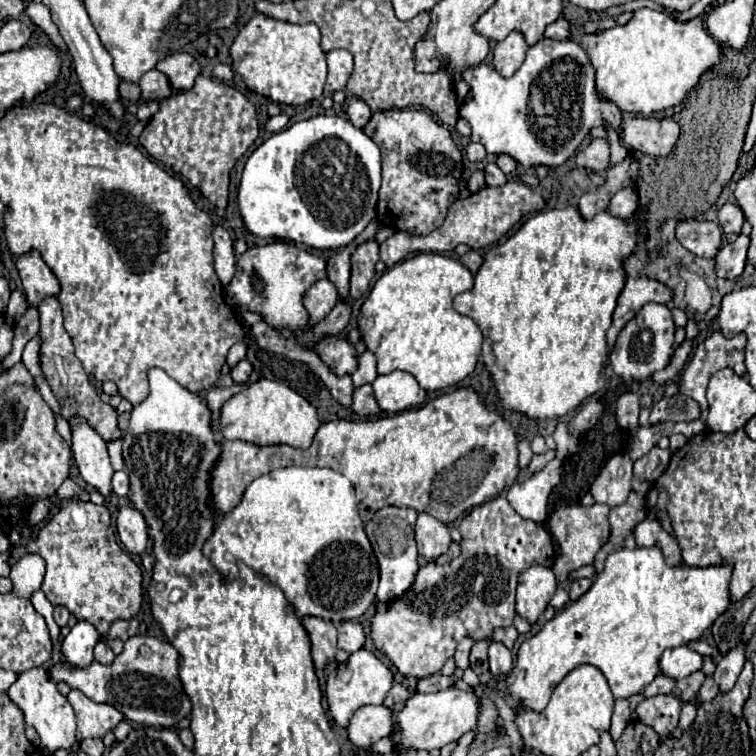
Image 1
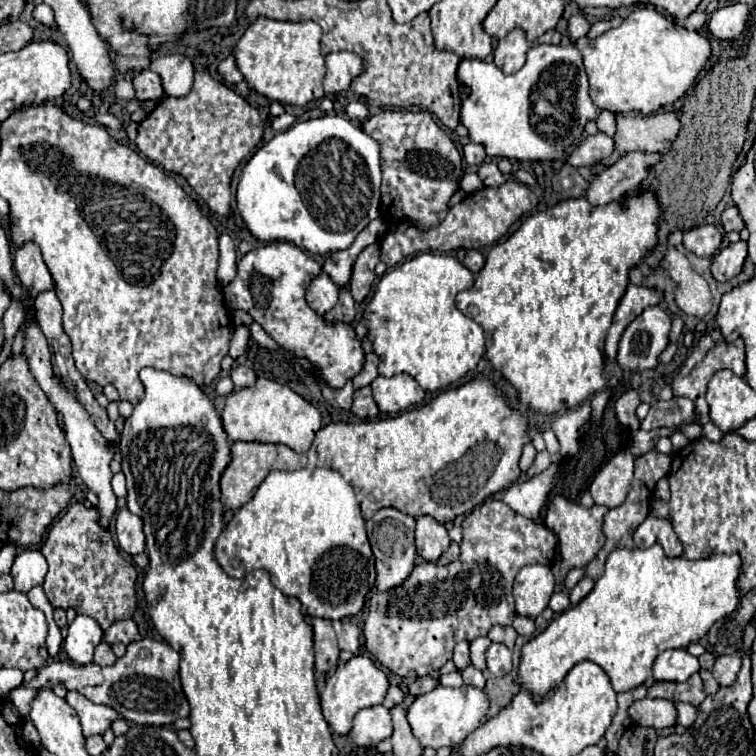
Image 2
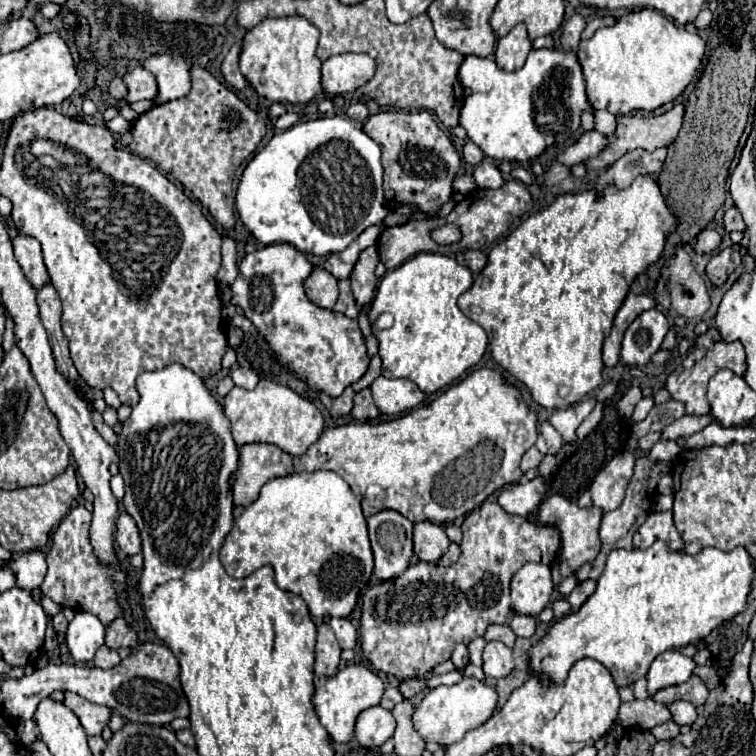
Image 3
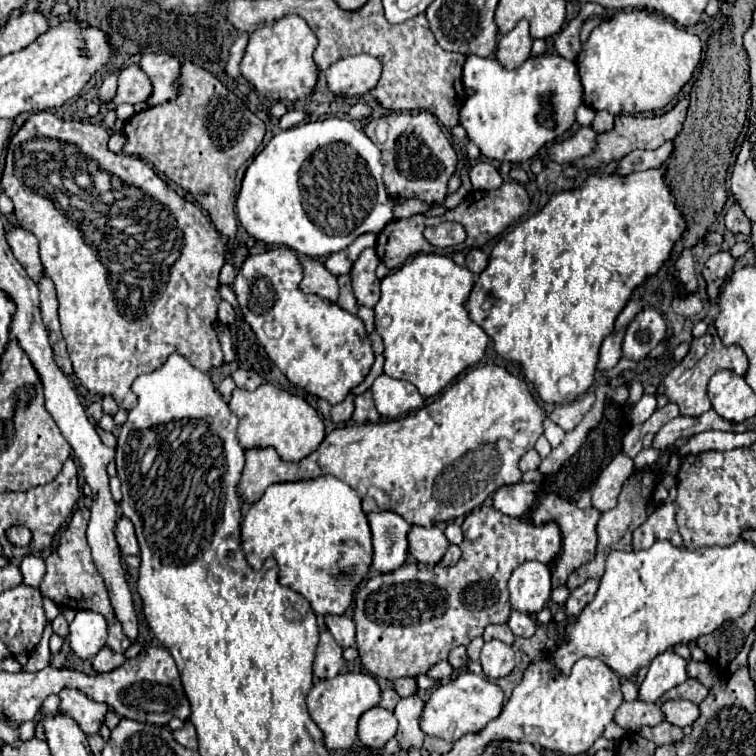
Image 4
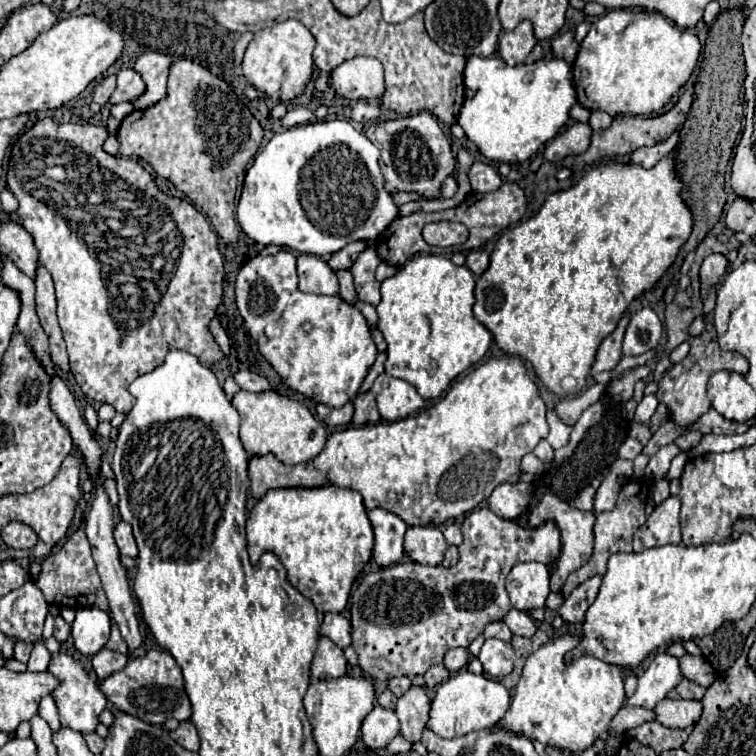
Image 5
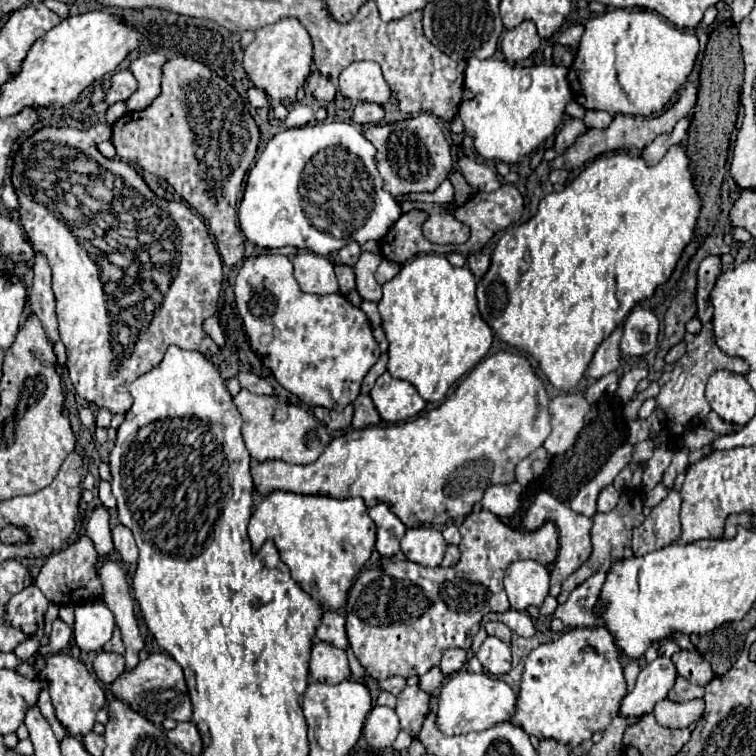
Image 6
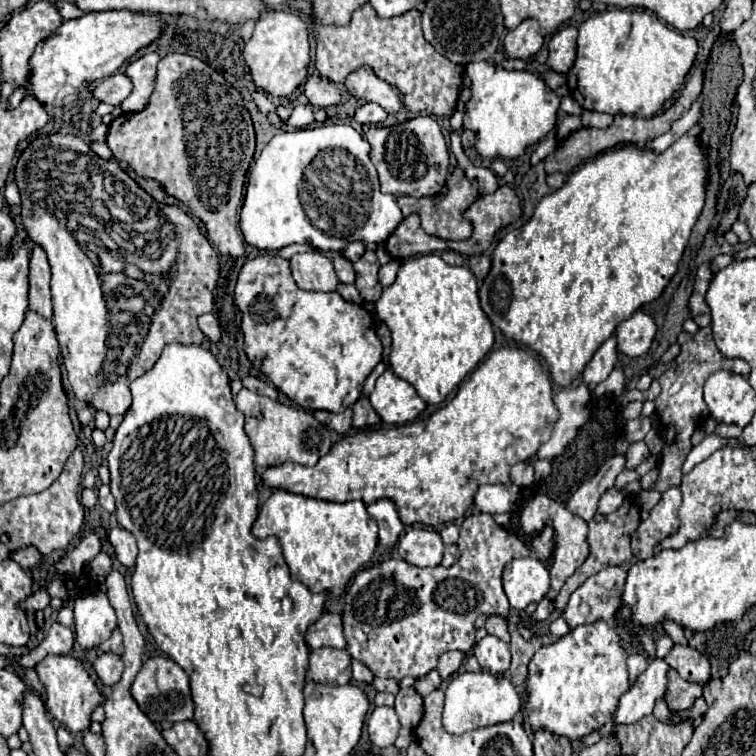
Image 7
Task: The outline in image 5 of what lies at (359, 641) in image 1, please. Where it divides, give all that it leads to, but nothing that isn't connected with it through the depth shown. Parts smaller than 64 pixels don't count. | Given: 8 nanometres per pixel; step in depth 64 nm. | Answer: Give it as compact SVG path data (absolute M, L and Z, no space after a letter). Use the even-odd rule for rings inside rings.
M326 614L320 634L328 636L334 644L338 644L340 648L348 648L352 644L352 636L350 636L352 628L350 628L350 618L344 614Z

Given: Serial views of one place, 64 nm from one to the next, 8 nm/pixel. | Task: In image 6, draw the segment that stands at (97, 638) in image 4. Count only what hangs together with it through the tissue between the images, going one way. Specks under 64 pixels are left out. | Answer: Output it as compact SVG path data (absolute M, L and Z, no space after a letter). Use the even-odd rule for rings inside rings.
M88 602L76 606L74 642L84 652L98 652L110 640L114 630L114 614L100 602Z

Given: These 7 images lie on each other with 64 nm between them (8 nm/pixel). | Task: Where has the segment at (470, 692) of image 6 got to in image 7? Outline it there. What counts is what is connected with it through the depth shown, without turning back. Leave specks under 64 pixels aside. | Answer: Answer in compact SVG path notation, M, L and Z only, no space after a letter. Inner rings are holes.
M486 670L476 672L476 674L474 672L456 674L450 680L444 694L446 694L446 700L444 700L444 710L442 710L442 724L444 724L444 730L450 734L464 734L476 728L508 722L522 708L522 700L516 688L506 678L494 676Z

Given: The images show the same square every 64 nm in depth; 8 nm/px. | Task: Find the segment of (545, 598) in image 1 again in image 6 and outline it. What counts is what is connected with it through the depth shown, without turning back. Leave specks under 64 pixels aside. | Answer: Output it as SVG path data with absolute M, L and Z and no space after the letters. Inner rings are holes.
M518 560L510 564L504 576L504 590L514 610L542 606L548 596L548 570L534 560Z

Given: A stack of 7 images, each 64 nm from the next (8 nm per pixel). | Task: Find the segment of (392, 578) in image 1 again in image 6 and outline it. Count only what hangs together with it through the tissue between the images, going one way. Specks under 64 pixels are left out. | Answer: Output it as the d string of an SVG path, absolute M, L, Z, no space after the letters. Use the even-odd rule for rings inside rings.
M376 504L368 510L368 514L376 524L376 552L384 558L396 556L400 552L400 540L406 526L386 504Z

